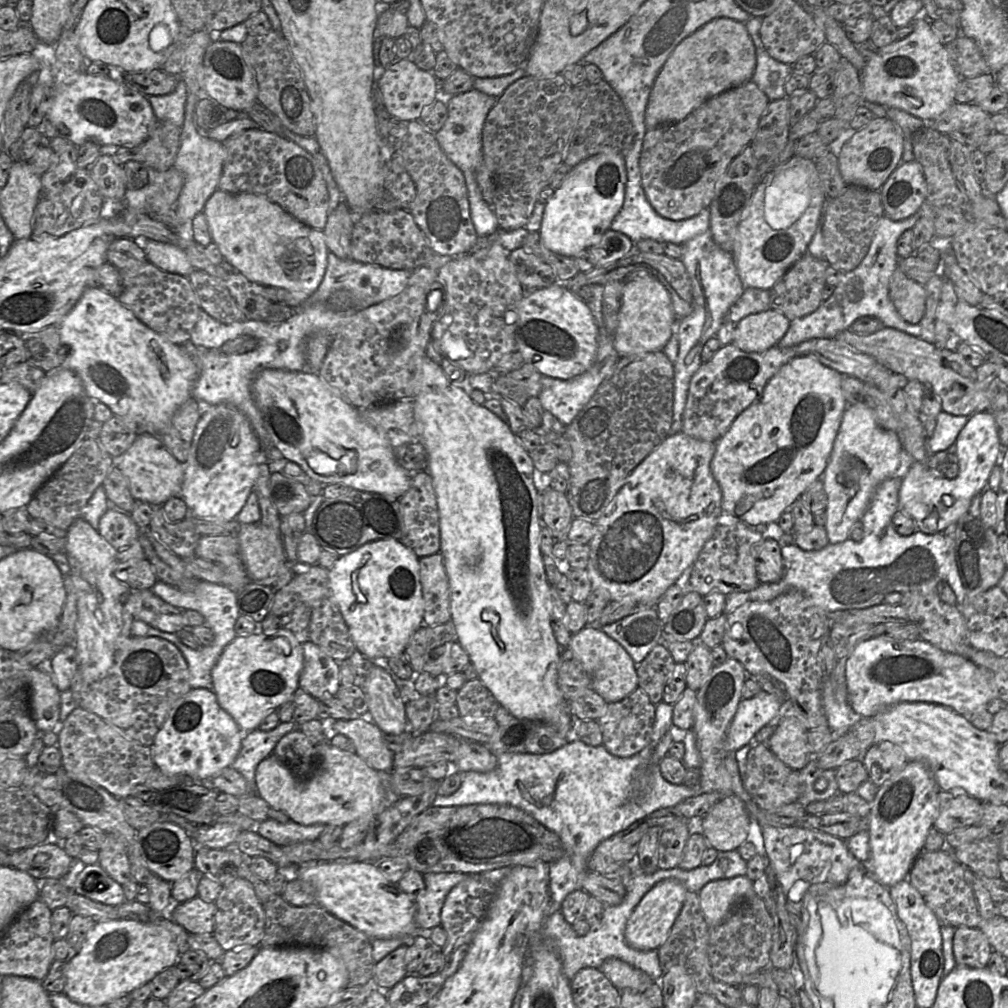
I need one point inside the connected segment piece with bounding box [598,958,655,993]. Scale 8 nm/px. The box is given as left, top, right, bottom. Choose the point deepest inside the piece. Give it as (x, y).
(622, 975)

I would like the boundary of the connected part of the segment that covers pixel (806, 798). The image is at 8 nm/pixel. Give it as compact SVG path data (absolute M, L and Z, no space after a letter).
M812 759L800 771L803 792L797 802L805 808L815 801L823 801L839 792L836 771L821 769L816 760Z

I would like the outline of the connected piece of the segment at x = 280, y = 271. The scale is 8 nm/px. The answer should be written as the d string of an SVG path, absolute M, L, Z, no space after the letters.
M218 188L202 213L225 261L250 281L309 296L323 281L329 253L324 231L298 221L277 203L257 194L229 193Z

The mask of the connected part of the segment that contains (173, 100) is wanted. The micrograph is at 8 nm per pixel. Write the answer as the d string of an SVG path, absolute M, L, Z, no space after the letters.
M179 76L175 90L166 95L147 96L157 119L172 122L178 127L184 123L186 84Z

